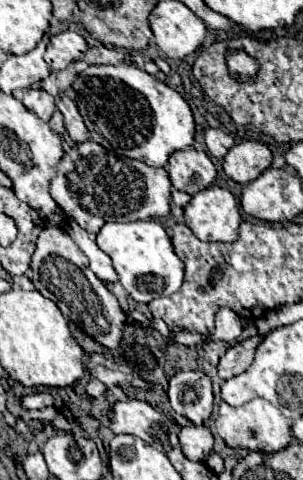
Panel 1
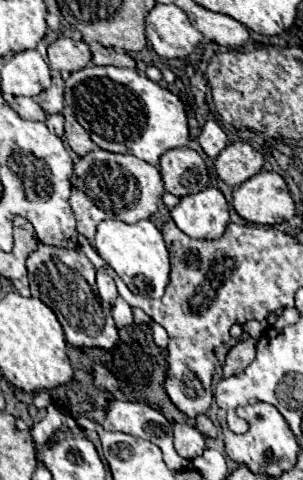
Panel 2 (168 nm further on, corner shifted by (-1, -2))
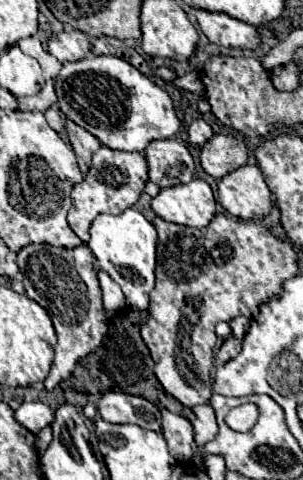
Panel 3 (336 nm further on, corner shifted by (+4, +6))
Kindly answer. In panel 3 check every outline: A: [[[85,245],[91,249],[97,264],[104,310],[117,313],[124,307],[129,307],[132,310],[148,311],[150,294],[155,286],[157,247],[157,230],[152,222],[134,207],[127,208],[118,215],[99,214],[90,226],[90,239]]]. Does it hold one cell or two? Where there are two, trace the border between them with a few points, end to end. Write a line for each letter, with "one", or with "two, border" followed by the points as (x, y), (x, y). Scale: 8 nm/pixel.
A: two, border (98, 269), (102, 269), (120, 287), (126, 306)

